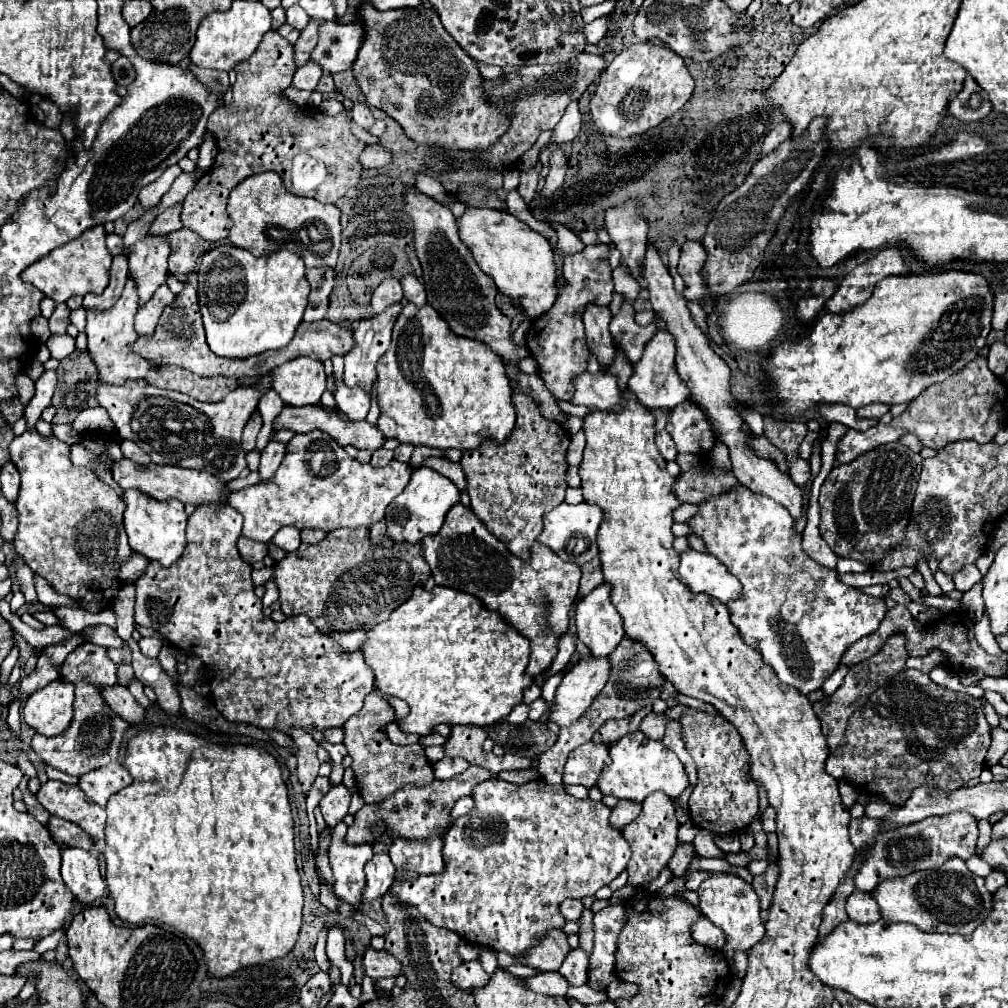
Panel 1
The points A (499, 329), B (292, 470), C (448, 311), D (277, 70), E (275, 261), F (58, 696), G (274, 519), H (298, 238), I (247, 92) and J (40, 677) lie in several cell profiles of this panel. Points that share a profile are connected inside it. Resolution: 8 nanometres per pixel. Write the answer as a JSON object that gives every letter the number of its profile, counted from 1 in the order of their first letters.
{"A":1,"B":2,"C":1,"D":3,"E":4,"F":5,"G":2,"H":6,"I":3,"J":7}

